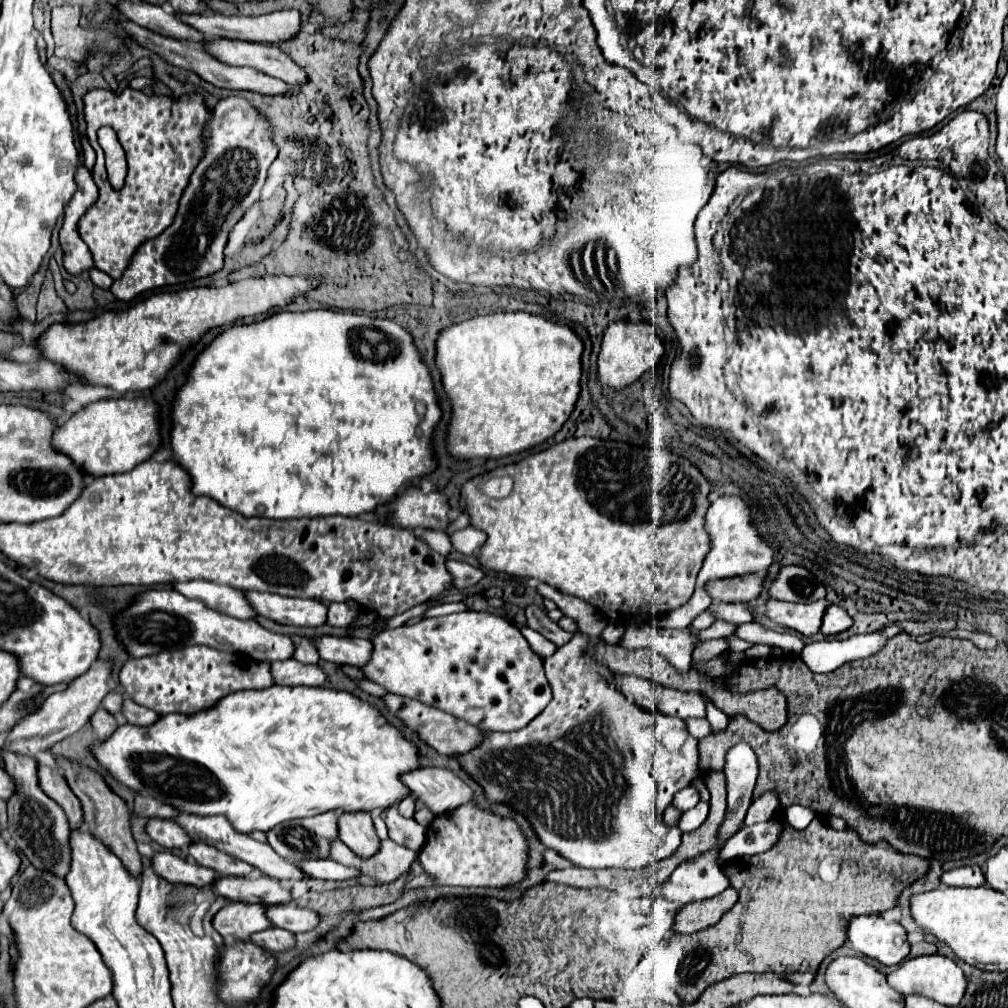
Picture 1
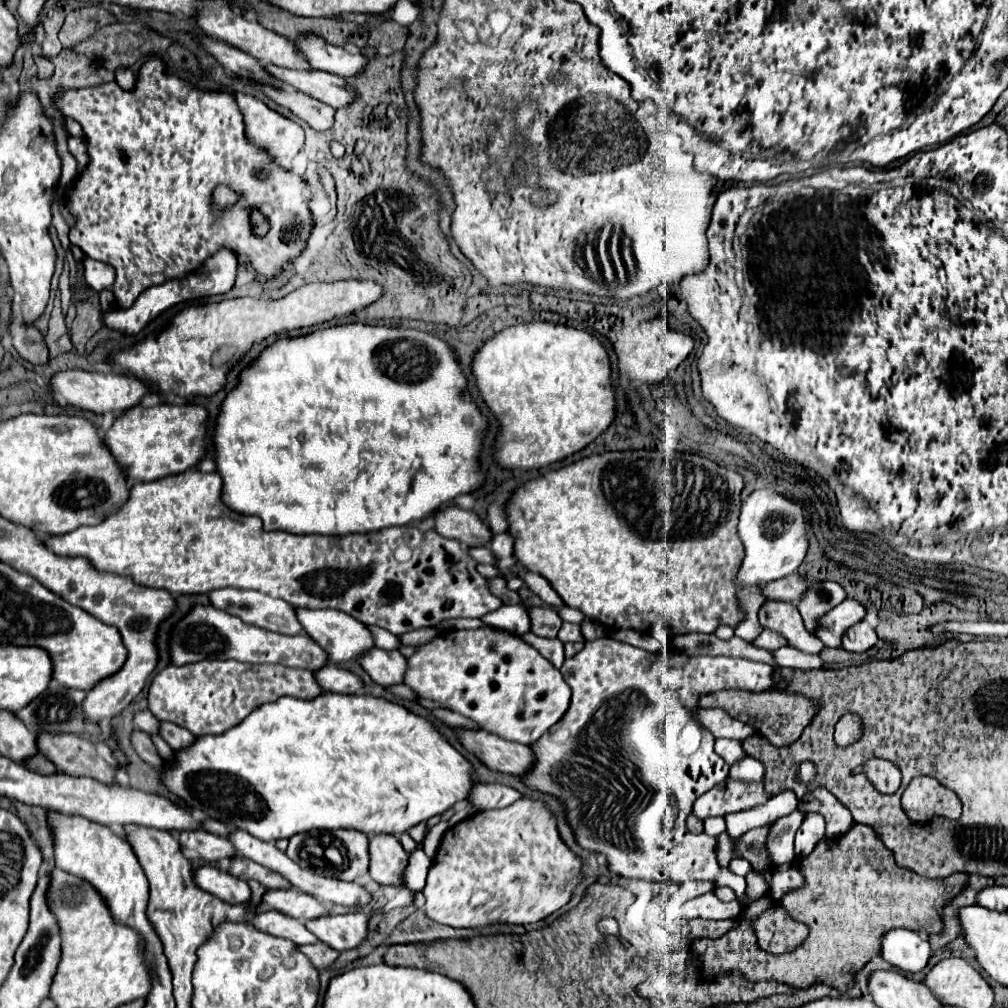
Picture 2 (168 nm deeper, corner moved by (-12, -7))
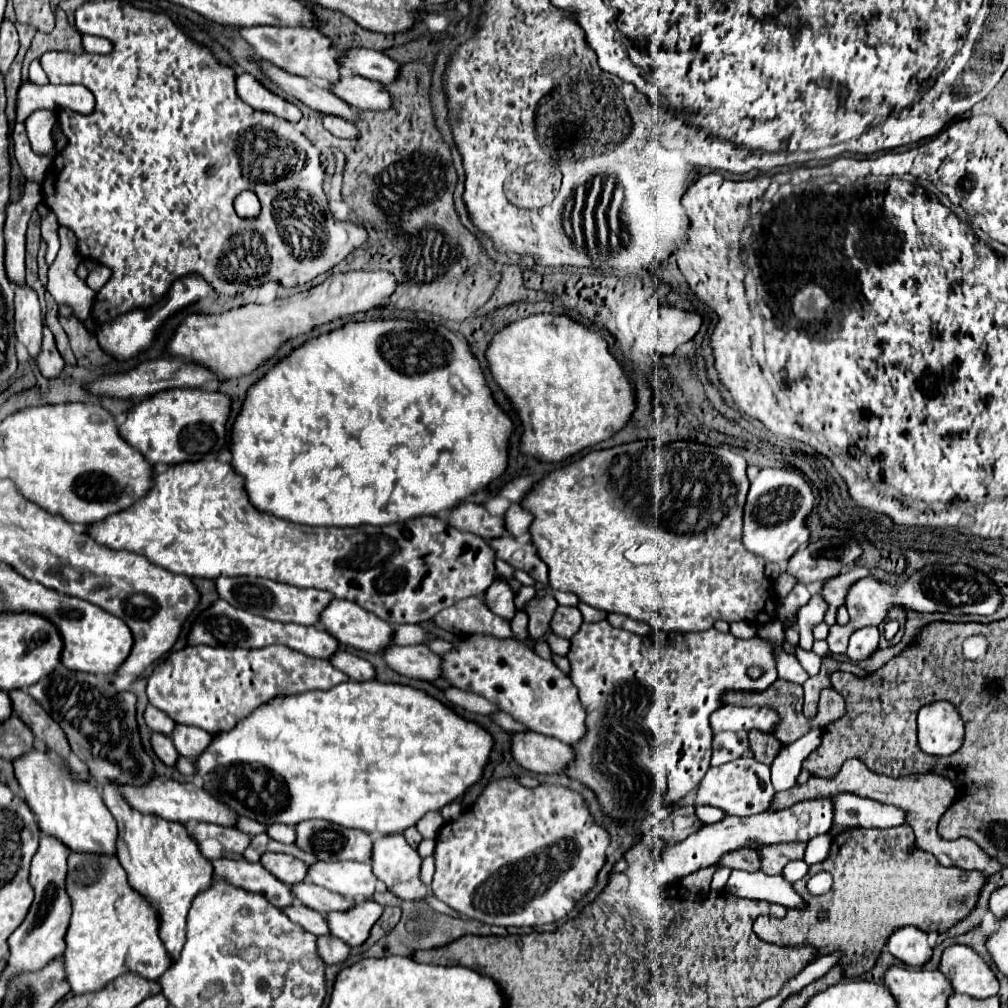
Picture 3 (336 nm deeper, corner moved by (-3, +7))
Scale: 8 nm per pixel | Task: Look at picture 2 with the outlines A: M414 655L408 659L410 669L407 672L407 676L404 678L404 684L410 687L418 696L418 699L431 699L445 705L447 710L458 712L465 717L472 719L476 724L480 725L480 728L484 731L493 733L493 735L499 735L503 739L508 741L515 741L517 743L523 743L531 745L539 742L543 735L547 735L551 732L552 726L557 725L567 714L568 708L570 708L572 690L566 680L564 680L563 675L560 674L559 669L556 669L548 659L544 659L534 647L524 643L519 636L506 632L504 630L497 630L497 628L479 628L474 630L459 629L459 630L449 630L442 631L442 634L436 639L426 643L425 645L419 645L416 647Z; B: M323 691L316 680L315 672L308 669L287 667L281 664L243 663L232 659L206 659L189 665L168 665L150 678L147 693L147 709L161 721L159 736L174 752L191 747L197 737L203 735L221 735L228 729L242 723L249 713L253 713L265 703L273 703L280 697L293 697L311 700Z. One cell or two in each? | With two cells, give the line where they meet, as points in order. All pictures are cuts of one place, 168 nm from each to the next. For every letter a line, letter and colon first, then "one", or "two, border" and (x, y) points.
A: one
B: two, border (161, 722), (168, 720), (183, 726), (196, 737)

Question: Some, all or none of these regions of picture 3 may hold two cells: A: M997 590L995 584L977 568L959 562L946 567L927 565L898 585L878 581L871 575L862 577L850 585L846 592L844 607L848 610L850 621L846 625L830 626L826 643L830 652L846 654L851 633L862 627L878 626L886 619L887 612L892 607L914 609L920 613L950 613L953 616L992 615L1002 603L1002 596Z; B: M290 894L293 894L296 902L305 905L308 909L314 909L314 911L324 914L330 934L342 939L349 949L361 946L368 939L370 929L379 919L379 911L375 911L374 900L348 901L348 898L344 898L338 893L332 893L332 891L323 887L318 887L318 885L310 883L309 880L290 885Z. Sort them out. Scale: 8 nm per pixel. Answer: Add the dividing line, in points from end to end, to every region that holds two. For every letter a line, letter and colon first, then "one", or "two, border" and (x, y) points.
A: one
B: two, border (353, 903), (343, 911), (328, 911), (324, 914)

